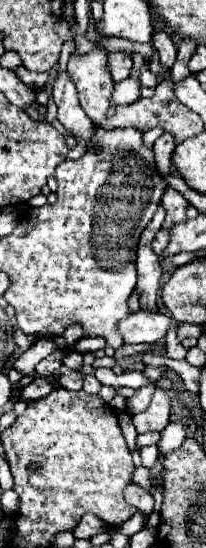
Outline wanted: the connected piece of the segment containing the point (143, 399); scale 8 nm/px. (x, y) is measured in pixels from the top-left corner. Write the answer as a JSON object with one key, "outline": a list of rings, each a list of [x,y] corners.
{"outline":[[[146,384],[146,386],[138,388],[138,390],[134,392],[134,396],[132,396],[132,398],[128,398],[126,410],[128,410],[130,414],[144,412],[144,410],[148,408],[148,404],[150,404],[152,396],[154,396],[154,390],[156,390],[156,386],[154,386],[154,384]]]}

